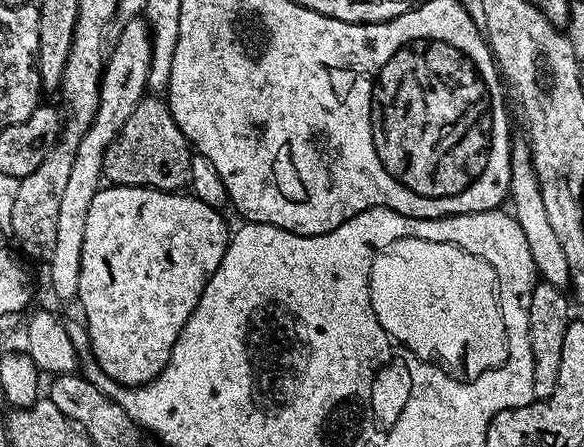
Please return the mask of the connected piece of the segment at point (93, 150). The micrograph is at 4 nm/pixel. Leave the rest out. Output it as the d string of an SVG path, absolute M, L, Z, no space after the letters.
M129 19L120 32L116 46L111 47L106 60L106 67L100 79L100 101L94 114L94 122L88 124L86 134L82 134L82 142L78 142L78 150L74 153L74 166L70 166L70 179L66 182L64 193L58 209L58 235L54 242L54 254L46 262L48 280L52 283L52 292L60 300L75 301L79 297L78 274L82 262L82 242L86 242L86 214L90 214L90 202L94 202L94 194L98 194L104 180L104 159L106 150L110 150L110 142L118 138L122 126L126 126L126 118L134 114L134 106L138 106L148 92L148 79L152 65L152 29L147 19Z

